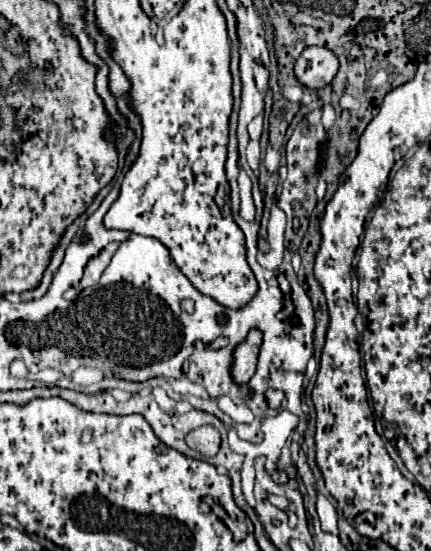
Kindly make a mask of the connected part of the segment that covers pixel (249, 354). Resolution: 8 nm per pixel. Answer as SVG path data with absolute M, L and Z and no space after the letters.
M253 328L247 336L247 340L243 344L239 344L235 348L235 362L233 362L233 378L237 384L245 384L249 382L249 378L255 374L255 366L257 366L257 354L263 342L263 334L261 330Z

